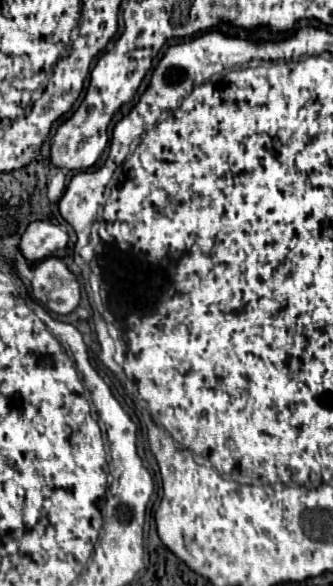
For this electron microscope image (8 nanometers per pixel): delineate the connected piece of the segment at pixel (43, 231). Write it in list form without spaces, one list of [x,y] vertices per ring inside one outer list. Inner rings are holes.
[[[49,220],[32,222],[22,240],[20,240],[20,252],[26,260],[38,262],[50,256],[56,250],[62,250],[68,244],[68,234],[64,228],[53,224]]]

